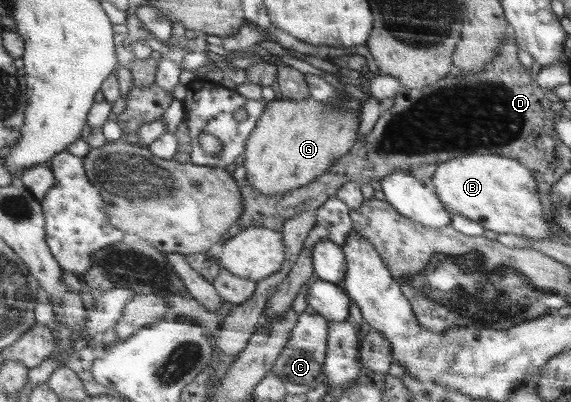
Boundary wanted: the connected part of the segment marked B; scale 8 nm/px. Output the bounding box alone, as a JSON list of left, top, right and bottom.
[431,154,552,239]

